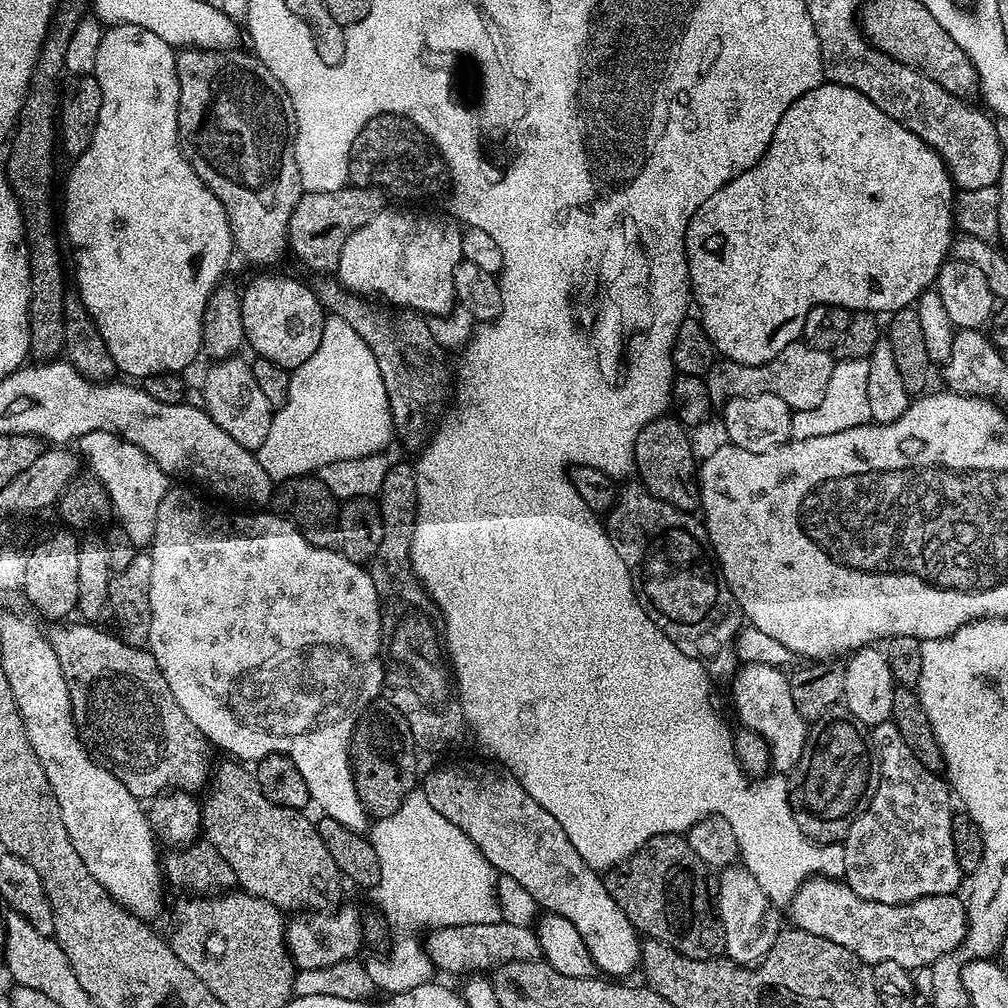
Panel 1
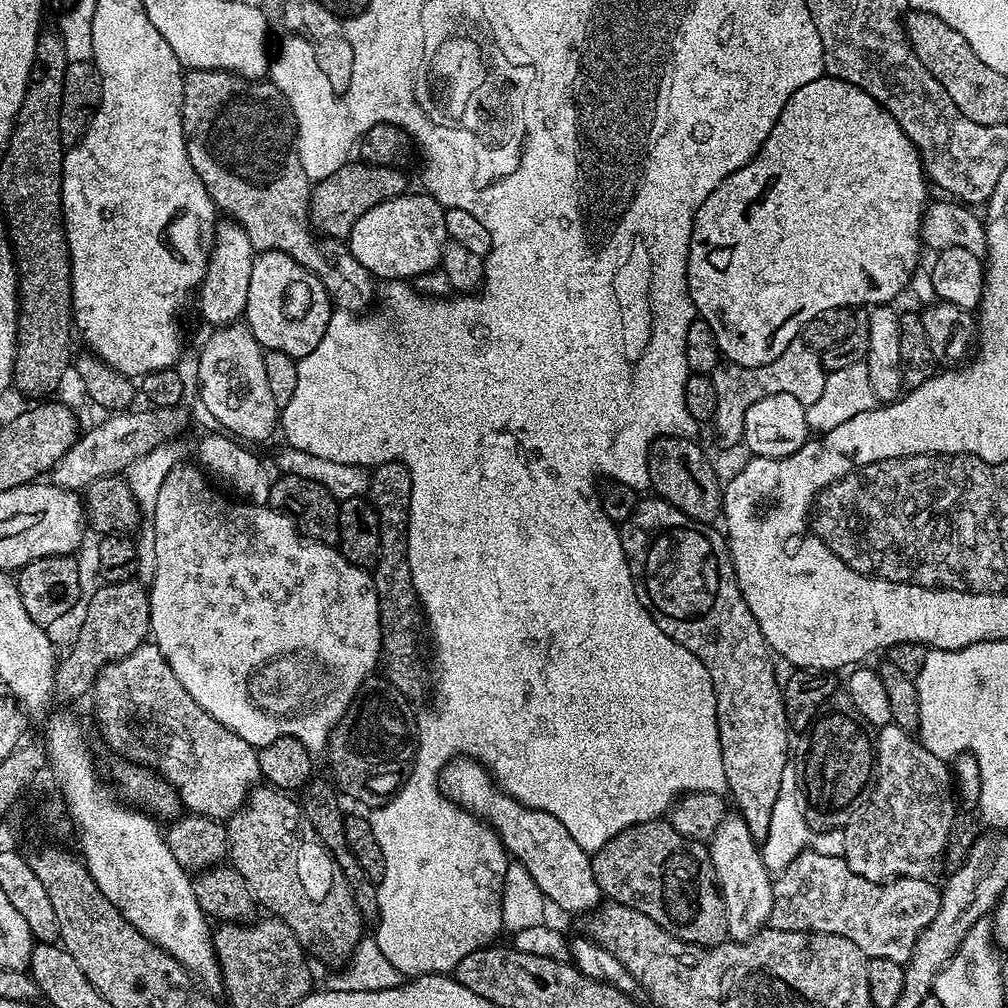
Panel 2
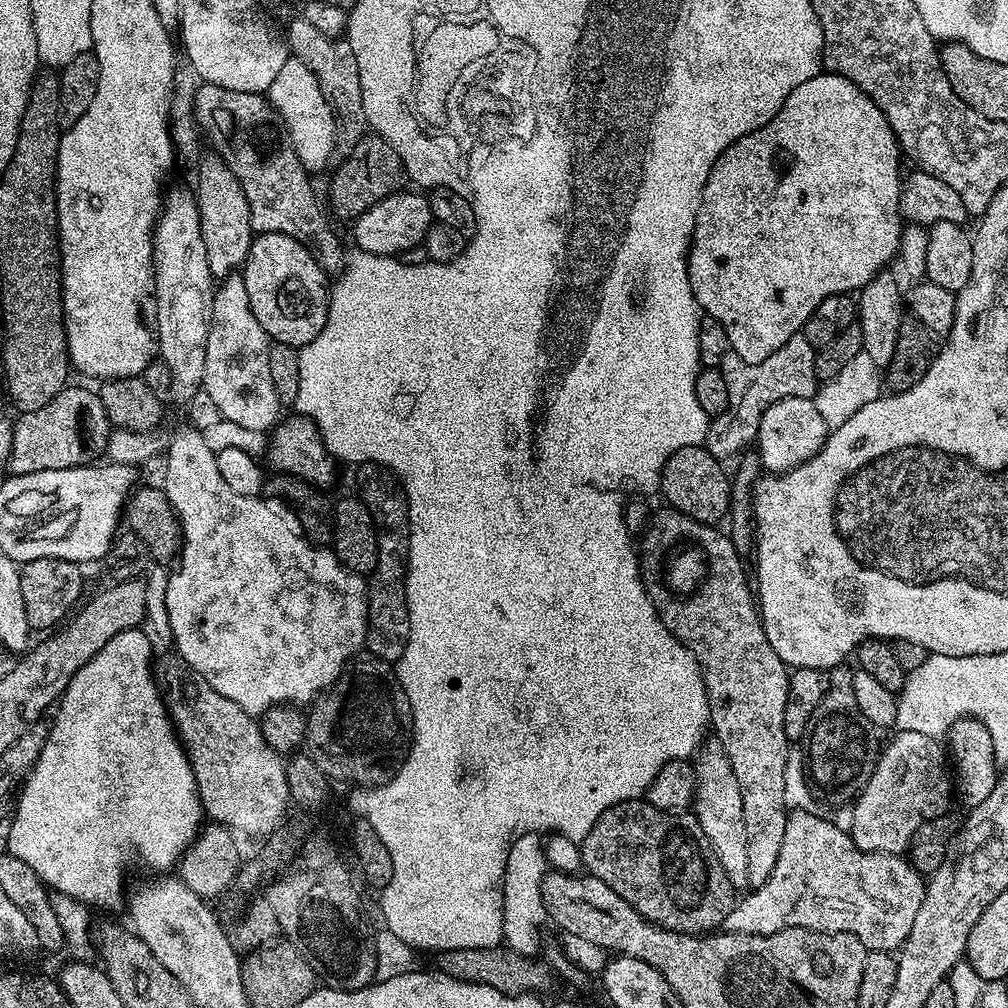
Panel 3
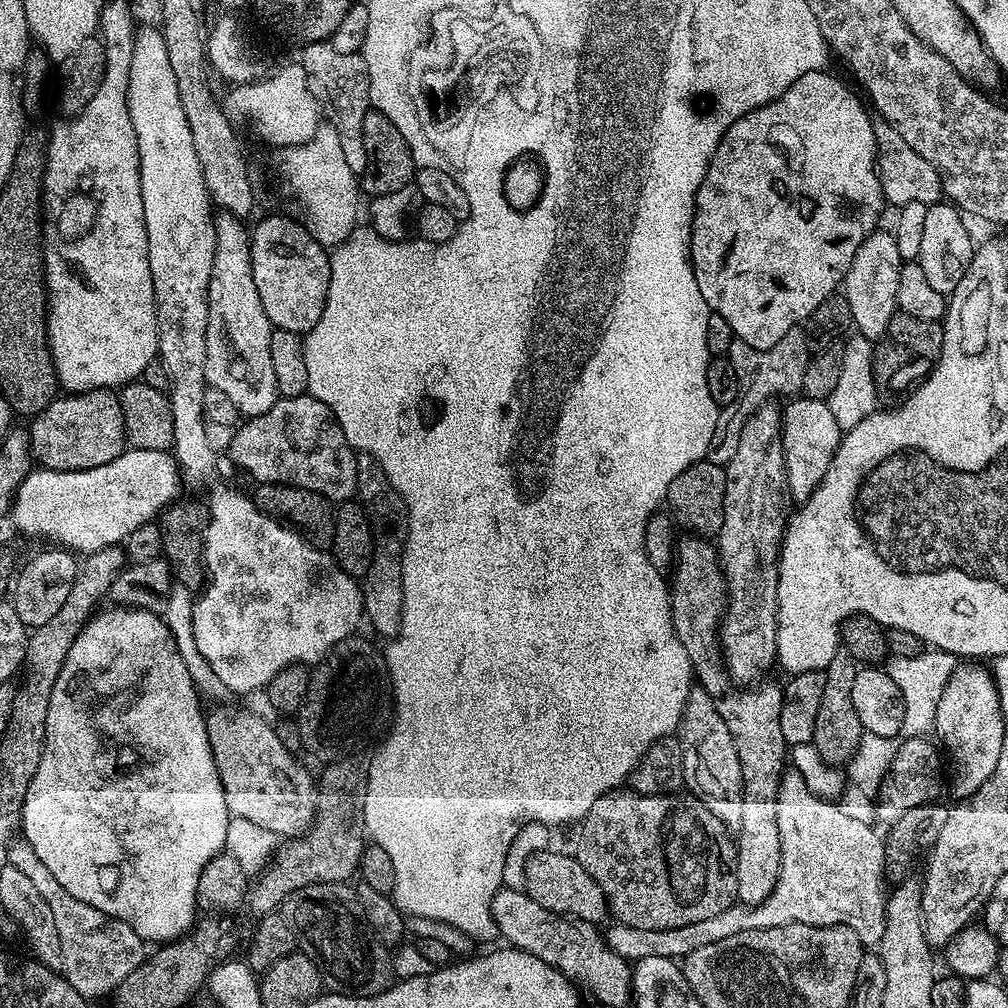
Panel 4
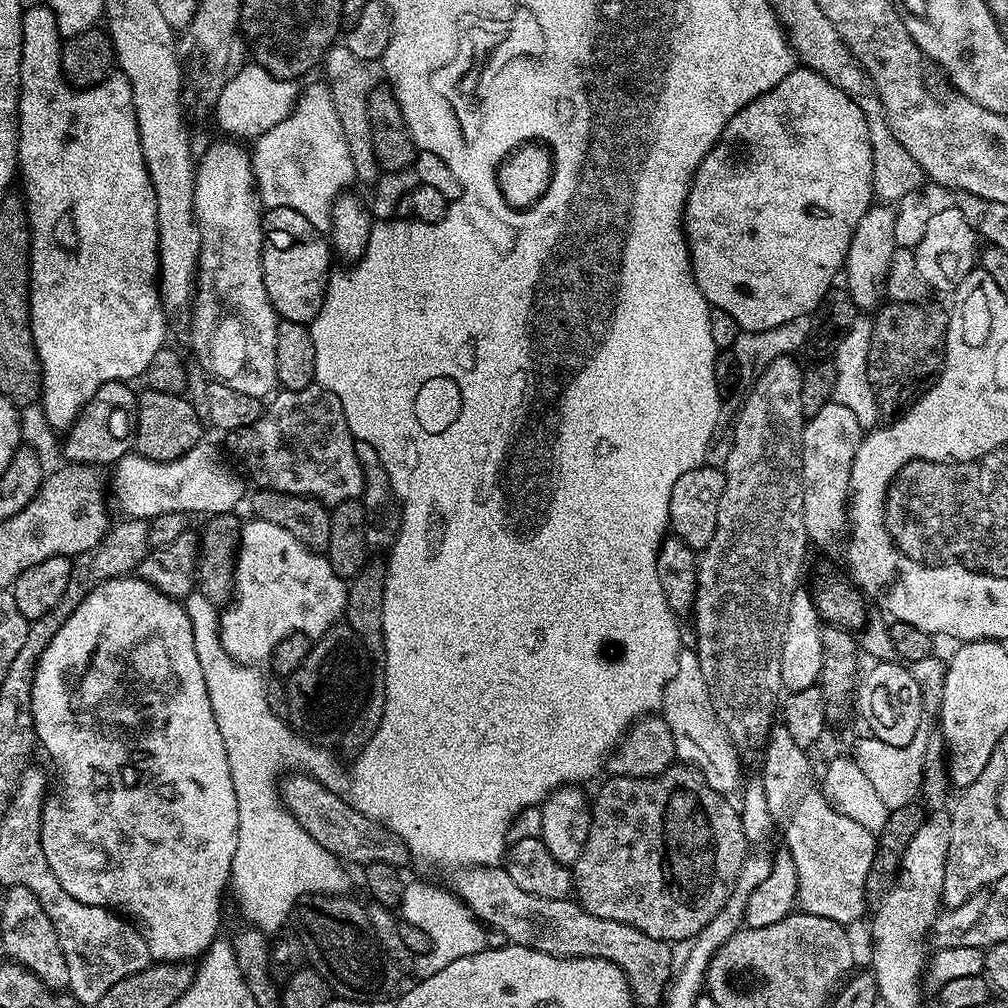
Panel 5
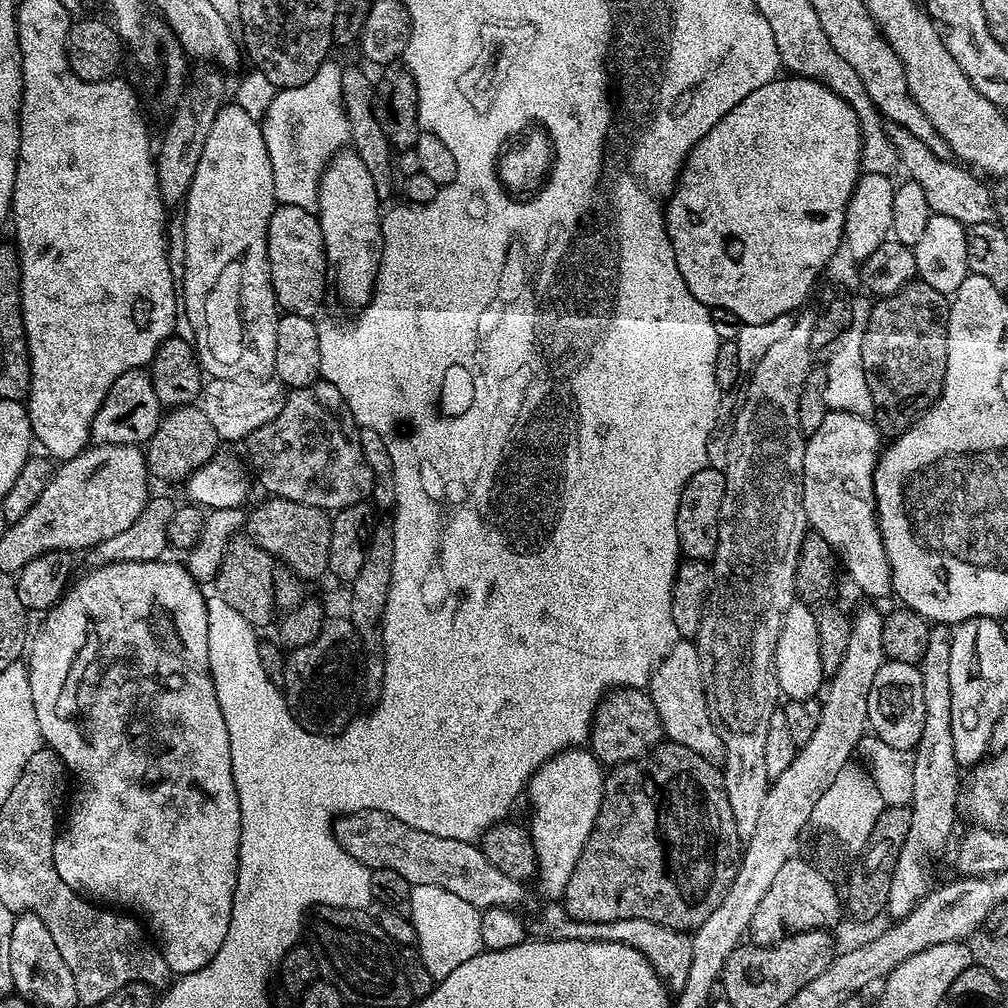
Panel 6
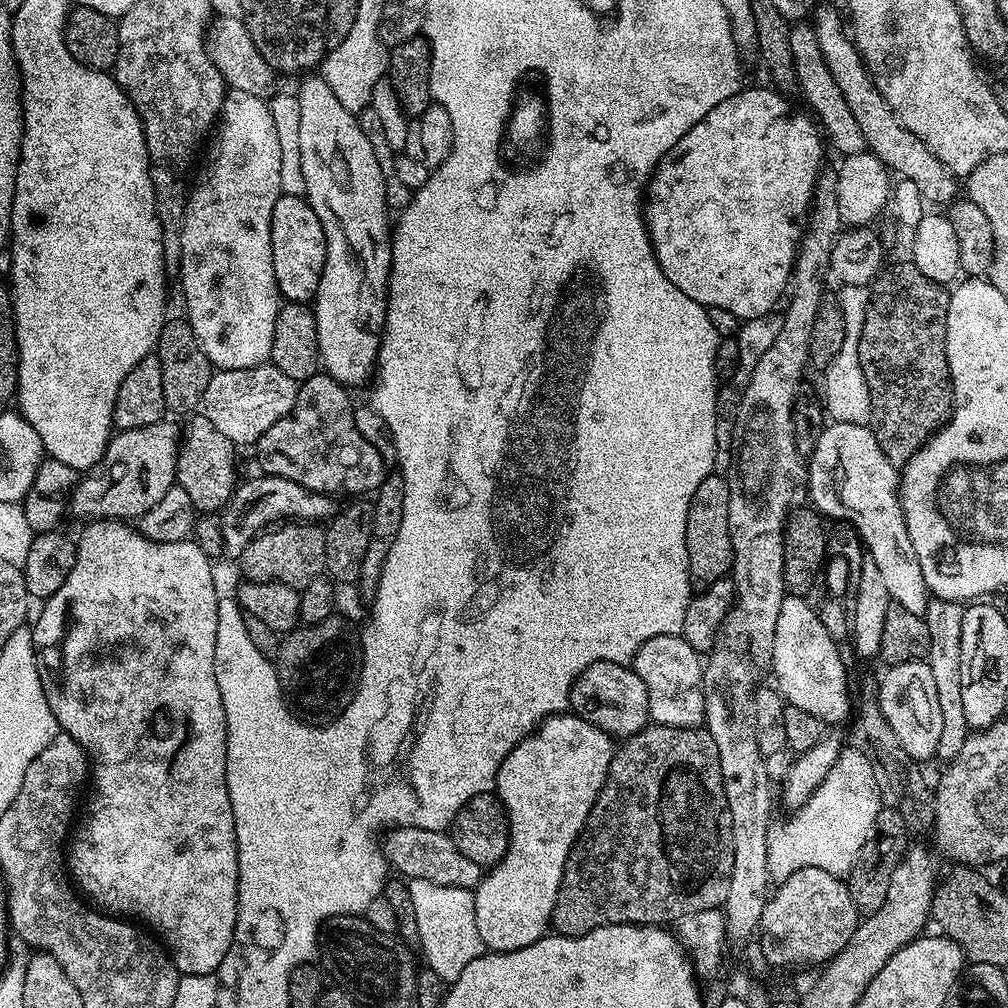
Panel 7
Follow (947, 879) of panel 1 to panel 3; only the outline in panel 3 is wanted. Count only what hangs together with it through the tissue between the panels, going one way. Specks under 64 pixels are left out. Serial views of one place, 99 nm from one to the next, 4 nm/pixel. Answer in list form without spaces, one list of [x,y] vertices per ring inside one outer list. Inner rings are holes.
[[[897,731],[895,735],[885,748],[883,745],[882,751],[876,757],[876,765],[872,768],[870,778],[850,808],[853,814],[850,835],[857,848],[864,852],[907,853],[908,844],[917,830],[926,821],[945,815],[949,811],[948,803],[951,805],[954,800],[950,760],[941,741],[917,732]]]

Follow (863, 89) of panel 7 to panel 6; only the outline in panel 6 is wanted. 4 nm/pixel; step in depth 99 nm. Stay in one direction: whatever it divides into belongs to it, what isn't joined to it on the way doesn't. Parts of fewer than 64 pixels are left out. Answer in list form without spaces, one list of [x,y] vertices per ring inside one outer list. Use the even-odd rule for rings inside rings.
[[[893,127],[890,132],[892,145],[900,159],[900,168],[906,173],[907,179],[918,182],[926,194],[926,202],[930,202],[930,210],[937,216],[954,218],[959,224],[970,225],[978,222],[996,220],[996,202],[991,187],[983,184],[975,171],[969,170],[958,162],[934,154],[914,134],[904,128]]]

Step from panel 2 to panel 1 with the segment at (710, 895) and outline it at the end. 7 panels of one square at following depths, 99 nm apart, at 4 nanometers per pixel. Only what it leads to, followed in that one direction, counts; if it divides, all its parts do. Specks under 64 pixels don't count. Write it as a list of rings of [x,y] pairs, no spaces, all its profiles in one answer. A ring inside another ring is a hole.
[[[673,834],[650,838],[644,847],[612,868],[603,877],[603,882],[608,887],[610,898],[614,898],[622,914],[626,914],[626,918],[636,927],[641,937],[662,942],[678,950],[678,954],[686,954],[686,958],[715,960],[725,955],[724,931],[714,903],[713,889],[708,889],[708,875],[708,865],[701,862],[698,854],[694,854],[687,839],[683,835]]]

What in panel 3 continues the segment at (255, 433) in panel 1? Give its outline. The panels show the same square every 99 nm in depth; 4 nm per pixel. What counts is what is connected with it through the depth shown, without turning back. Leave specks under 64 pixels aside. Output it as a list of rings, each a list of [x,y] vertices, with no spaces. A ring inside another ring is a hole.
[[[243,275],[223,277],[214,294],[203,390],[210,394],[223,419],[265,433],[277,423],[282,411],[278,394],[274,394],[274,382],[270,382],[269,343],[268,335],[258,326],[258,318],[254,318],[254,310],[250,310],[250,294],[246,294]]]

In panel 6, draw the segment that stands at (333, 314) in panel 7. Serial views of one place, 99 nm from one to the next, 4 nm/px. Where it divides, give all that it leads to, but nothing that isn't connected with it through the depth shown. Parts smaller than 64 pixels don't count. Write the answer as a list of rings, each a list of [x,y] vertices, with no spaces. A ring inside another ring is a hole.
[[[341,150],[328,161],[320,176],[315,211],[324,235],[331,287],[336,287],[344,304],[367,304],[376,288],[376,271],[380,265],[382,201],[374,190],[370,170],[366,170],[356,152]]]

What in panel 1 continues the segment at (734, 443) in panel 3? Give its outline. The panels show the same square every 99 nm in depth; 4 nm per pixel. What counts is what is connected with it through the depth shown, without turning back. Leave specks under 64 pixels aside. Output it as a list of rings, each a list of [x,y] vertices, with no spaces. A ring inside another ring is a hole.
[[[797,342],[786,346],[782,354],[778,354],[765,364],[739,364],[733,360],[717,359],[706,379],[713,405],[723,405],[733,396],[774,394],[783,396],[789,408],[801,412],[802,410],[814,410],[814,406],[822,402],[826,394],[826,386],[830,386],[833,363],[832,352],[823,352],[809,344]]]

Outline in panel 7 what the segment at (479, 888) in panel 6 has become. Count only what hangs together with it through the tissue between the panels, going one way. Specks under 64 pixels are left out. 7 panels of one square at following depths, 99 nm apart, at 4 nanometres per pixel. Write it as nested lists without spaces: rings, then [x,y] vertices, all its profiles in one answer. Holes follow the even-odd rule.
[[[397,828],[383,837],[382,847],[388,863],[407,877],[408,880],[425,880],[438,885],[454,886],[455,888],[475,889],[482,875],[481,865],[470,862],[466,854],[454,846],[451,835],[447,831],[435,832],[421,828]]]

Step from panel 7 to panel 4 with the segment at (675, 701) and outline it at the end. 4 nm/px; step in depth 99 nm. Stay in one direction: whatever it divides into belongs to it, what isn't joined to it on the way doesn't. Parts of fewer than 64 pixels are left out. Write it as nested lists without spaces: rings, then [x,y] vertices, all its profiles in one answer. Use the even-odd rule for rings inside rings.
[[[693,687],[688,696],[680,719],[678,739],[684,746],[684,779],[691,795],[698,797],[706,810],[721,820],[725,828],[742,829],[744,783],[738,750],[734,750],[734,738],[730,738],[730,730],[722,714],[718,714],[715,700],[702,687]]]

